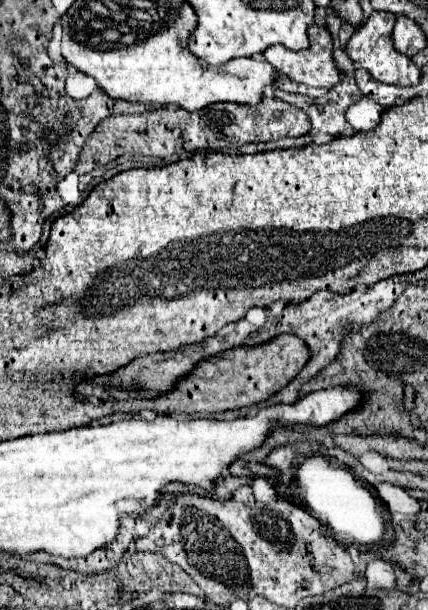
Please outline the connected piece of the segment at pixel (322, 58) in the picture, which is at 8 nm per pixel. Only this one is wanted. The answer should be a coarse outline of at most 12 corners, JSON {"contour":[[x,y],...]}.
{"contour":[[310,26],[310,48],[270,46],[264,58],[306,86],[342,80],[332,34]]}

